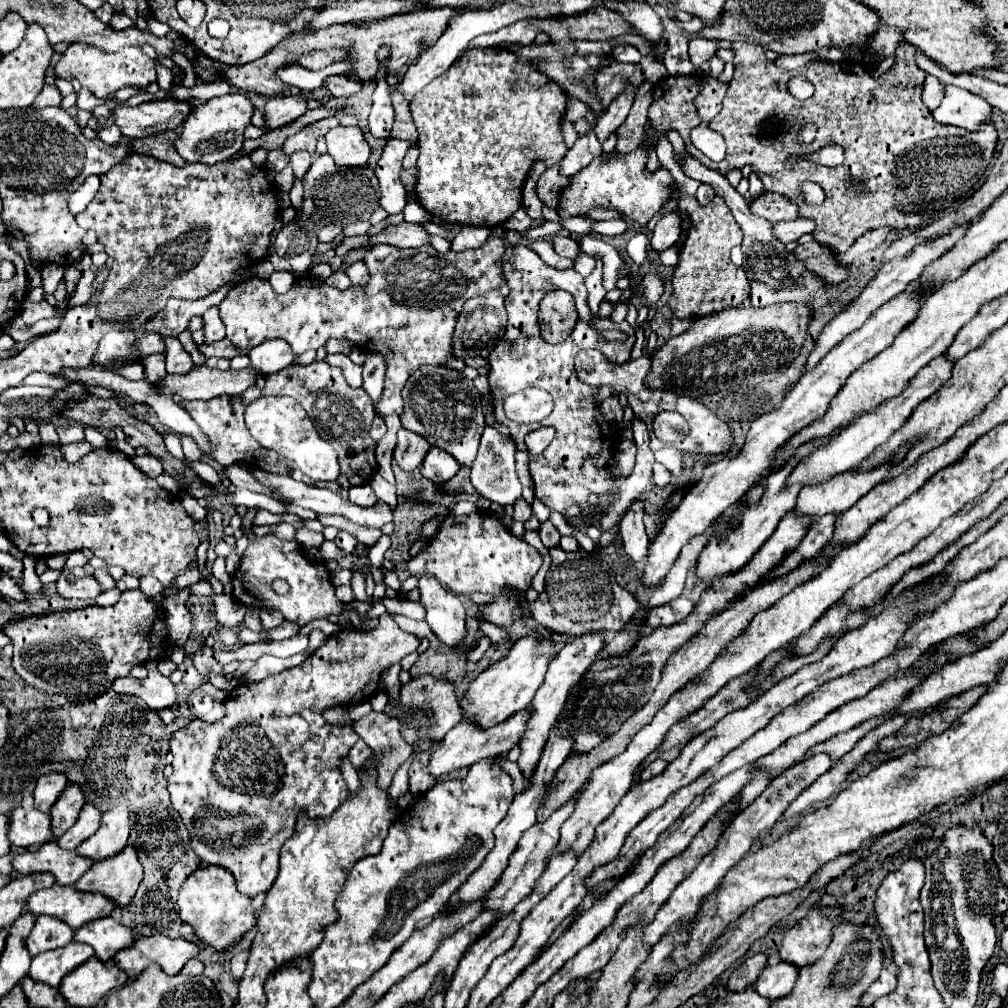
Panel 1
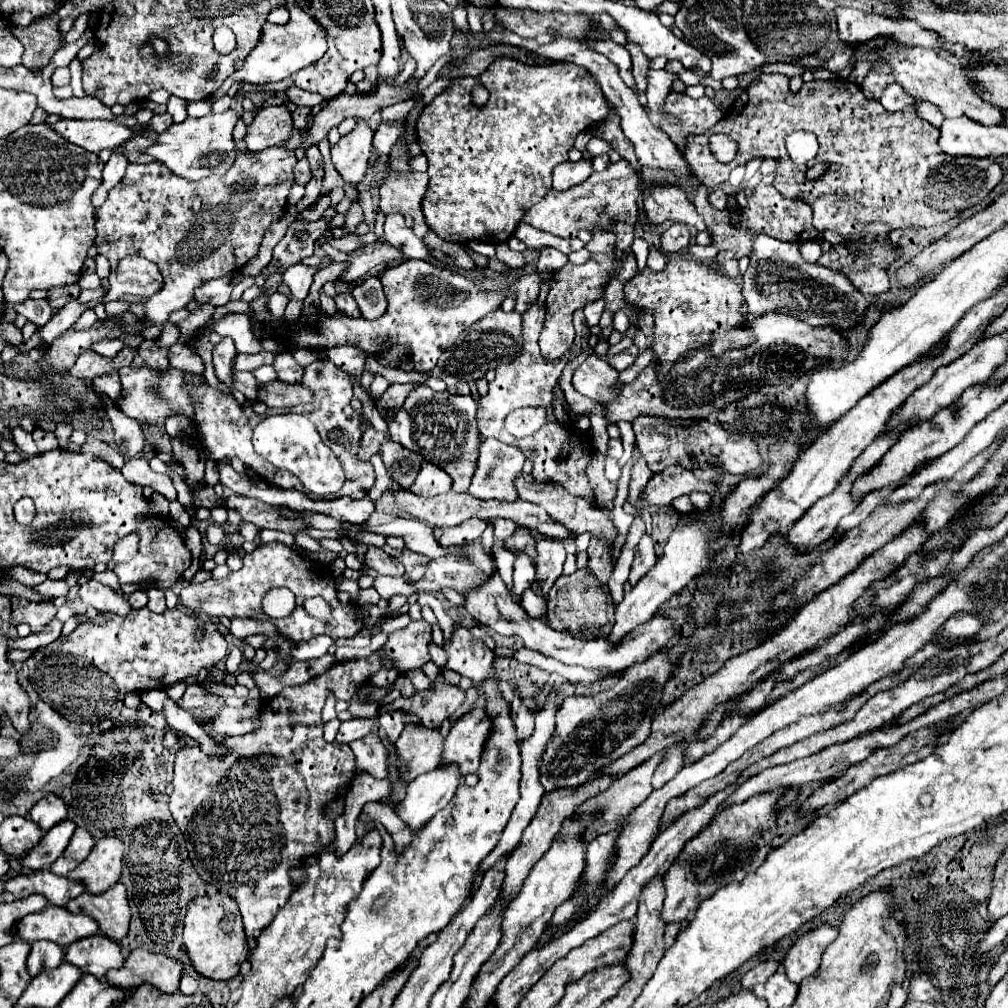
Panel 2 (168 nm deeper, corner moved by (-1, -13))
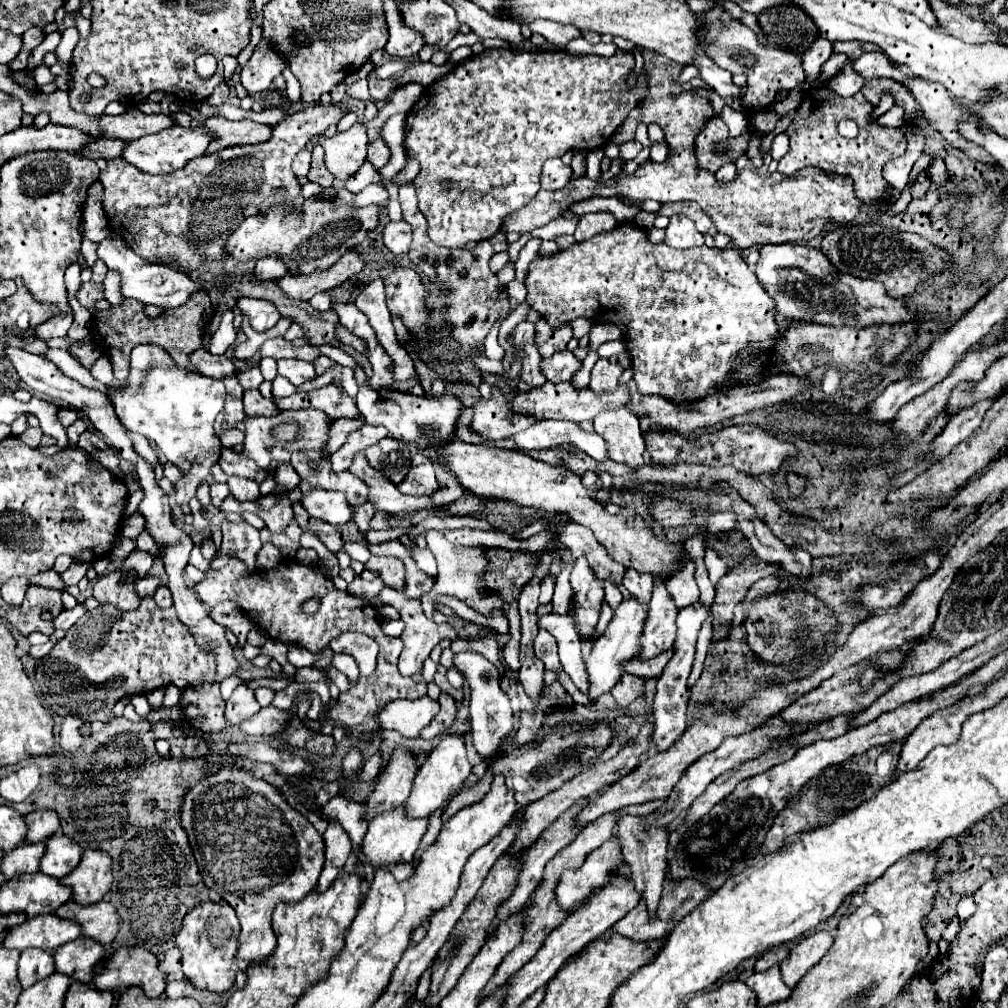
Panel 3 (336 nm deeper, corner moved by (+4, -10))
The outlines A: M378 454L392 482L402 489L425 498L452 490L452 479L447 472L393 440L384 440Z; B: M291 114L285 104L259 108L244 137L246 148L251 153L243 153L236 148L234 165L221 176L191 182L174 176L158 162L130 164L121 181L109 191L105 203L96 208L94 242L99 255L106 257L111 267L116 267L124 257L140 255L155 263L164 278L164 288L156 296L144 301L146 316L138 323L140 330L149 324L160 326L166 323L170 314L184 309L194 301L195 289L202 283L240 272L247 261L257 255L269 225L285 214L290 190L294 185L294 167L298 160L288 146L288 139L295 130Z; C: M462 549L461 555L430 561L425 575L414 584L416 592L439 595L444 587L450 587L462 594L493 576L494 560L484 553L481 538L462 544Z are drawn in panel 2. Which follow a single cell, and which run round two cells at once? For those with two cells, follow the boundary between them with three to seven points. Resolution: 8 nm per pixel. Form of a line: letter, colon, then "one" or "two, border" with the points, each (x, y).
A: two, border (422, 460), (420, 468), (408, 489)
B: two, border (287, 142), (282, 141), (251, 152)
C: one

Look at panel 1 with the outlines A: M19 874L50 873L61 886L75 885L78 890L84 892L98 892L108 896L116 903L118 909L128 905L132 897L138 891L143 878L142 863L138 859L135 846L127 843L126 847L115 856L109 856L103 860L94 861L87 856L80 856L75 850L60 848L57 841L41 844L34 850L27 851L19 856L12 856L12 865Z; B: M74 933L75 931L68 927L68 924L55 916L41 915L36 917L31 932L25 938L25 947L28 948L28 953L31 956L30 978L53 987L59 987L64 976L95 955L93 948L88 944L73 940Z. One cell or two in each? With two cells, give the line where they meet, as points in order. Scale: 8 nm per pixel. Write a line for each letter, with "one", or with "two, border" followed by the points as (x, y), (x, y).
A: two, border (94, 861), (75, 882), (75, 885)
B: two, border (72, 938), (68, 943), (60, 947), (36, 953), (31, 957)

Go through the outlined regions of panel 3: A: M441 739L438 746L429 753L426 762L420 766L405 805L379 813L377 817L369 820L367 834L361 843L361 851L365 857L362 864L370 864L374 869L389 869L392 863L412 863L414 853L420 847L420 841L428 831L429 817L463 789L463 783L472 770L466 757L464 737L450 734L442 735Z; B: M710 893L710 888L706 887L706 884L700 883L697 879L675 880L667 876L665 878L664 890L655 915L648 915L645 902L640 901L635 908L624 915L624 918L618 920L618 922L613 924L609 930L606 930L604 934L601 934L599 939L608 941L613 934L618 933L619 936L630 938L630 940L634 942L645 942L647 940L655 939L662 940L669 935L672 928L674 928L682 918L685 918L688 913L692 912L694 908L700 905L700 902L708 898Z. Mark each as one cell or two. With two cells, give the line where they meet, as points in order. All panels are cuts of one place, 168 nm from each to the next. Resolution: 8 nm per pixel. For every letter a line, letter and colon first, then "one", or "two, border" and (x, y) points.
A: two, border (405, 805), (404, 811), (409, 816), (428, 817)
B: one

